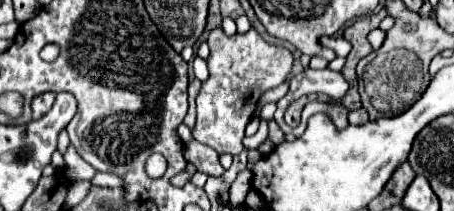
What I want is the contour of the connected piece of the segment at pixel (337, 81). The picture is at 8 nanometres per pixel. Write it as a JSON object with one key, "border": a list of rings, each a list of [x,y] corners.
{"border":[[[307,68],[307,70],[303,70],[303,72],[299,72],[297,76],[293,76],[289,84],[291,84],[291,86],[289,86],[289,92],[285,94],[285,98],[281,98],[281,100],[277,102],[275,120],[279,122],[279,126],[281,126],[281,130],[283,130],[285,134],[291,132],[291,134],[295,134],[295,136],[301,136],[301,134],[303,134],[303,126],[307,124],[307,120],[301,120],[301,124],[299,124],[297,128],[289,128],[287,124],[283,124],[283,112],[287,110],[287,106],[289,106],[293,100],[297,100],[297,98],[301,98],[301,96],[307,96],[307,94],[319,94],[319,92],[325,92],[325,94],[329,94],[331,98],[341,98],[341,96],[345,96],[347,90],[349,90],[349,84],[347,84],[347,80],[343,78],[343,74],[341,74],[341,72],[333,72],[333,70],[329,70],[329,68],[325,68],[325,70],[311,70],[311,68]]]}

